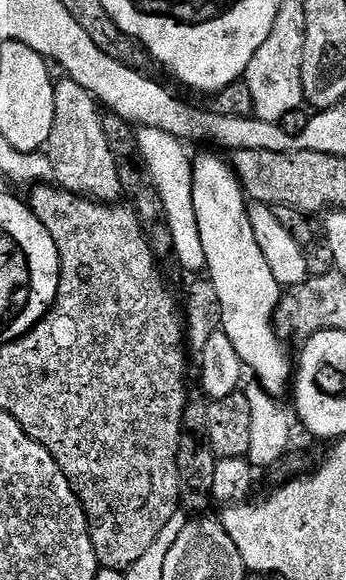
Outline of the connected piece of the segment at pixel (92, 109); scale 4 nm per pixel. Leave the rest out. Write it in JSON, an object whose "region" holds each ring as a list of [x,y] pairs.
{"region":[[[66,77],[58,80],[54,89],[55,123],[45,148],[53,166],[54,182],[58,188],[71,193],[80,193],[106,203],[116,202],[122,196],[122,184],[119,183],[114,156],[103,132],[99,103],[85,88]]]}

